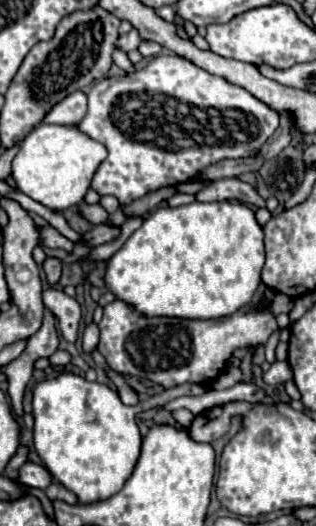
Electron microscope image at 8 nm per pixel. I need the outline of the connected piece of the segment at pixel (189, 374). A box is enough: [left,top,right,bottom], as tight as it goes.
[98,288,278,388]

